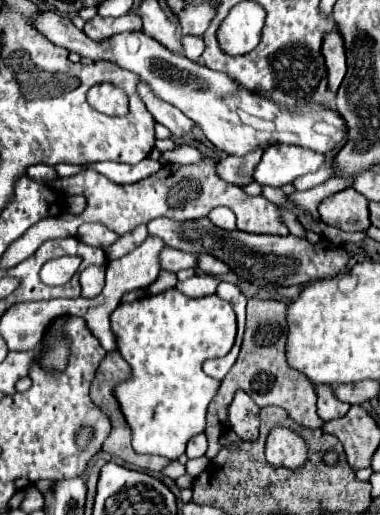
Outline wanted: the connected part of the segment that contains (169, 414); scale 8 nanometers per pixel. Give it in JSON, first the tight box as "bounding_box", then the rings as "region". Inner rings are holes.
{"bounding_box":[110,289,236,459],"region":[[[168,289],[158,295],[140,297],[132,303],[120,303],[110,317],[110,325],[116,337],[118,353],[132,369],[130,377],[114,387],[114,395],[126,423],[130,425],[134,451],[178,459],[184,453],[188,439],[204,431],[206,407],[216,395],[220,383],[202,371],[202,363],[224,357],[232,349],[236,337],[236,315],[232,305],[218,295],[192,299],[182,295],[178,289]]]}

